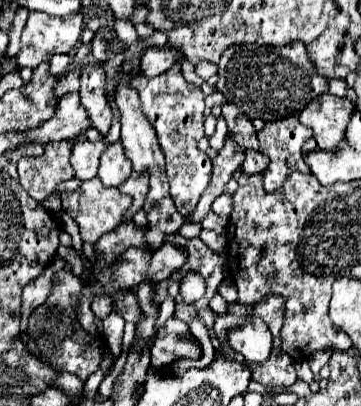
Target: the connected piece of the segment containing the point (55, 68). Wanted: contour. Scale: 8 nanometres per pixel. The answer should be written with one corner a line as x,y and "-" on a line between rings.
56,54
50,58
49,65
50,65
50,73
52,75
60,75
64,73
66,70
68,70
68,67
70,66
71,58
68,55
59,55

